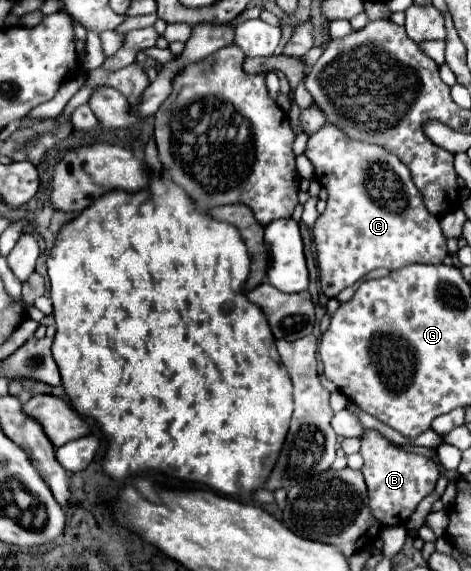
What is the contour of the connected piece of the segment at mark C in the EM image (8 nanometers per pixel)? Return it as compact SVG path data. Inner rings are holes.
M325 124L309 136L305 156L315 168L315 180L325 186L329 198L325 212L313 226L317 260L321 270L321 292L327 298L337 296L343 288L355 284L375 268L397 270L407 264L441 264L447 256L447 242L443 238L439 218L429 214L423 196L411 180L409 168L389 150L377 144L353 140L335 124Z

